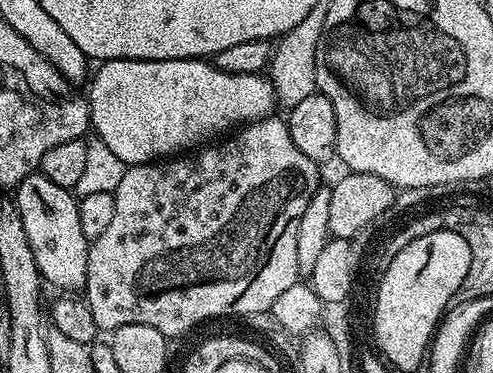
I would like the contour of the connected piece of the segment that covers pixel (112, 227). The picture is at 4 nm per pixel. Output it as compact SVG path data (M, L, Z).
M268 115L242 126L240 133L243 134L240 137L228 136L223 139L228 141L220 140L218 143L208 144L191 155L196 157L183 155L178 159L163 159L158 163L124 168L121 183L117 183L114 191L113 219L101 236L90 242L87 250L85 300L99 331L114 331L129 323L141 323L145 327L157 327L157 331L164 333L168 339L175 339L182 333L189 332L194 325L201 324L206 317L247 317L250 313L266 314L277 295L296 285L300 280L297 267L297 223L305 212L309 199L321 187L320 166L293 144L286 120L282 116L275 116Z

